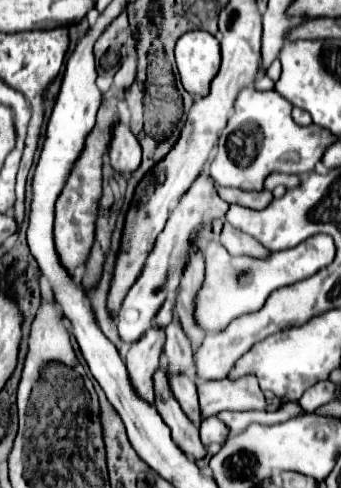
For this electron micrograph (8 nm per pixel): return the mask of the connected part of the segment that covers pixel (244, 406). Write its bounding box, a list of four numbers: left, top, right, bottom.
[199,374,282,418]

